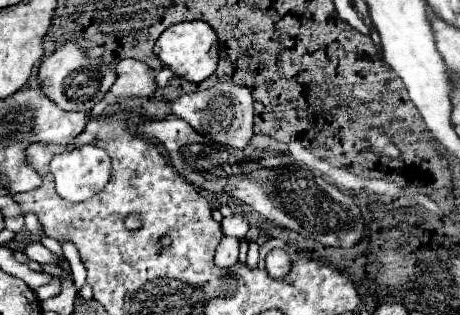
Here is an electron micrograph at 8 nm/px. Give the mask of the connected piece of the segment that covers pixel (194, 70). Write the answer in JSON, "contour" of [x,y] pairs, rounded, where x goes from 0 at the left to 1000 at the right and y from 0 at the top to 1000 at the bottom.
{"contour":[[[400,67],[387,79],[365,86],[339,130],[335,143],[335,168],[343,175],[343,187],[370,213],[383,238],[435,263],[448,244],[457,244],[470,225],[474,206],[474,111],[470,98],[448,73],[448,67]]]}

